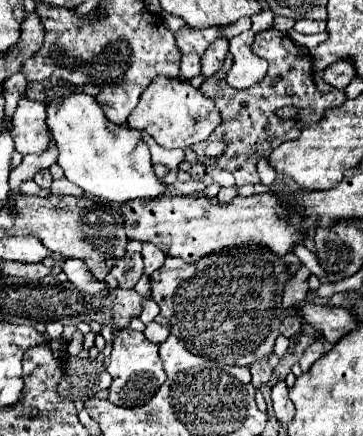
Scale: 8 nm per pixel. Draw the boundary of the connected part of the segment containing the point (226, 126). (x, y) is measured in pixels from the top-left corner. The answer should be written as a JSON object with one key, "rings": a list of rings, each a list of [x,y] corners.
{"rings":[[[277,28],[263,30],[263,32],[255,34],[255,42],[251,46],[251,50],[271,64],[265,80],[261,80],[259,84],[255,84],[251,88],[245,88],[245,90],[235,90],[231,86],[227,86],[225,72],[231,66],[231,54],[227,54],[227,58],[223,62],[223,68],[215,76],[207,78],[203,82],[203,86],[199,88],[205,96],[215,100],[215,104],[219,106],[223,122],[211,134],[209,140],[221,140],[223,144],[227,144],[225,152],[219,158],[211,160],[211,158],[205,156],[205,146],[207,146],[205,142],[195,144],[193,150],[201,158],[203,164],[211,164],[211,166],[219,166],[223,170],[229,170],[233,176],[253,176],[253,182],[259,182],[257,162],[263,158],[263,152],[271,146],[273,138],[287,134],[295,126],[293,120],[279,118],[275,114],[277,108],[299,106],[302,122],[306,126],[311,126],[317,123],[317,120],[321,120],[321,116],[327,110],[333,110],[333,108],[341,106],[347,98],[345,98],[343,90],[331,90],[328,93],[323,93],[317,89],[313,78],[311,78],[313,76],[313,58],[309,54],[309,50],[297,46],[287,36],[287,32],[281,32]]]}

